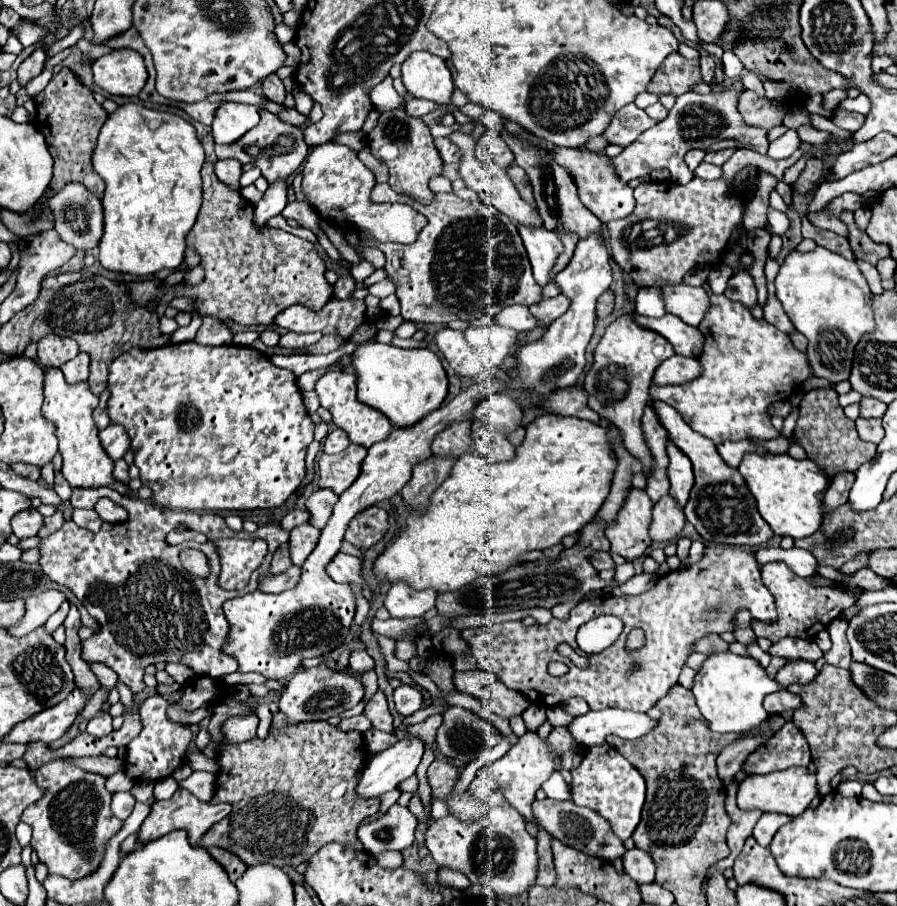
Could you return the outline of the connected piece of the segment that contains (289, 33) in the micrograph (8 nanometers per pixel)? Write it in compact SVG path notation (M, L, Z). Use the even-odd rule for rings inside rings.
M282 22L276 26L274 34L276 34L276 38L278 38L278 42L280 42L280 44L288 44L288 42L292 42L292 40L294 40L294 30L292 30L292 28L288 28L288 26L286 26L286 24L282 24Z

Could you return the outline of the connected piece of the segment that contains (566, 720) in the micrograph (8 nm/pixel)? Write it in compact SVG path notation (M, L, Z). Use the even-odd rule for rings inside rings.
M561 706L547 707L546 715L552 727L566 727L574 719L573 716L564 712Z

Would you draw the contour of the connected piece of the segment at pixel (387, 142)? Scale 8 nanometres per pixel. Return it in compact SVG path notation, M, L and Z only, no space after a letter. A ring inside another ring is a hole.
M394 110L394 112L384 112L380 114L380 120L376 124L376 128L366 136L368 148L372 150L372 154L386 162L390 168L390 188L394 188L394 192L410 196L416 202L432 202L434 200L434 192L430 190L428 182L434 176L442 174L442 158L440 152L434 146L432 134L430 130L426 130L424 122L420 118L410 118L406 116L404 110Z

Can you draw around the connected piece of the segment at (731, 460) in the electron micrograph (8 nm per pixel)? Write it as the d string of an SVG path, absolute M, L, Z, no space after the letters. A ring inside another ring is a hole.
M742 440L742 442L722 442L722 444L718 446L718 452L724 456L726 464L732 464L732 466L738 468L738 464L740 464L742 458L744 458L744 454L756 452L756 454L760 454L760 456L766 456L768 450L766 450L766 448L760 448L760 446L756 446L756 444L750 444L750 442L746 442L746 440Z

